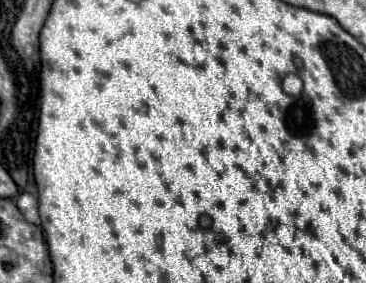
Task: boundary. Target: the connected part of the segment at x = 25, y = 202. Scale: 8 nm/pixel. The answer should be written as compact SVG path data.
M21 193L19 199L17 199L17 207L19 209L27 209L27 215L37 219L37 199L29 193Z

